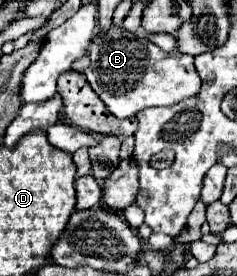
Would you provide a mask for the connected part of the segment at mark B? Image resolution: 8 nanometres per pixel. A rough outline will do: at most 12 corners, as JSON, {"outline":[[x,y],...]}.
{"outline":[[118,26],[84,76],[116,118],[202,86],[194,56]]}

